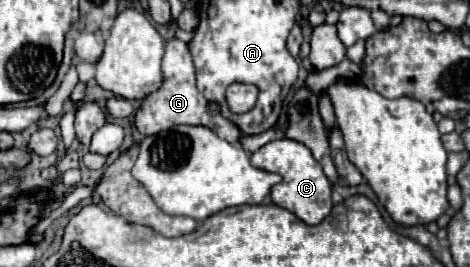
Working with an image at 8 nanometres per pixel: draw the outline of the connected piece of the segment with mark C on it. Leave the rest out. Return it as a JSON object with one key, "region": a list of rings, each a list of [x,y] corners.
{"region":[[[288,137],[274,139],[252,153],[252,165],[258,169],[264,169],[264,171],[282,175],[282,183],[272,187],[270,197],[276,205],[288,209],[290,213],[300,217],[304,223],[318,225],[324,217],[330,215],[330,211],[332,211],[332,185],[330,185],[328,177],[324,175],[320,163],[312,157],[312,153],[306,145],[302,145],[294,139],[288,139]]]}

